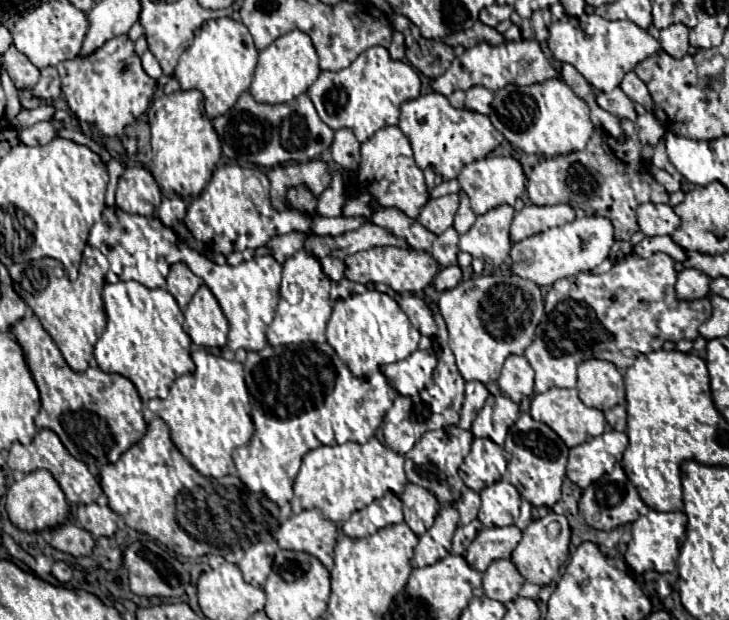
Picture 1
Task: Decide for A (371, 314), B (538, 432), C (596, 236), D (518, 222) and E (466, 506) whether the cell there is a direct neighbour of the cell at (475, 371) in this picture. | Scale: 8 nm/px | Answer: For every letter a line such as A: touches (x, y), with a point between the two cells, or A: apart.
A: apart
B: apart
C: touches (528, 278)
D: apart
E: apart

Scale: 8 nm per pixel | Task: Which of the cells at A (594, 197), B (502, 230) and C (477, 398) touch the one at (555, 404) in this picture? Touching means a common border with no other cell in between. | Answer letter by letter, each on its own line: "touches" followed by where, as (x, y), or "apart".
A: apart
B: apart
C: apart

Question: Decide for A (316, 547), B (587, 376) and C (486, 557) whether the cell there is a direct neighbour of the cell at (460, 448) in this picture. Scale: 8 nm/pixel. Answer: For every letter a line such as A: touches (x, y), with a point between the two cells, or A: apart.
A: apart
B: apart
C: apart

